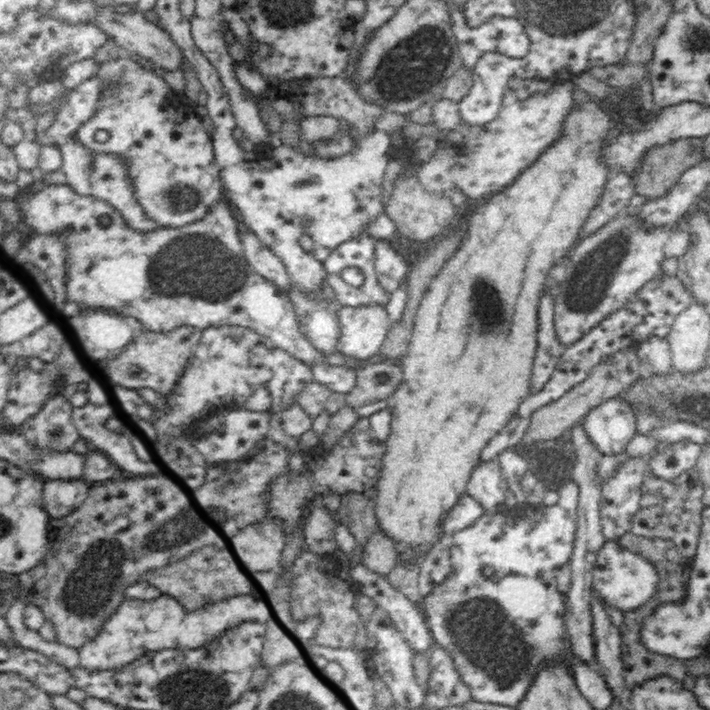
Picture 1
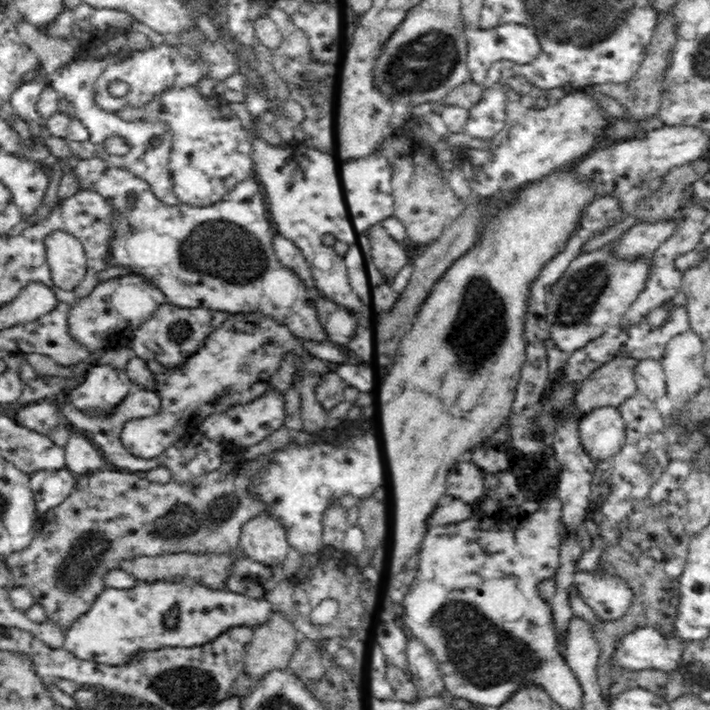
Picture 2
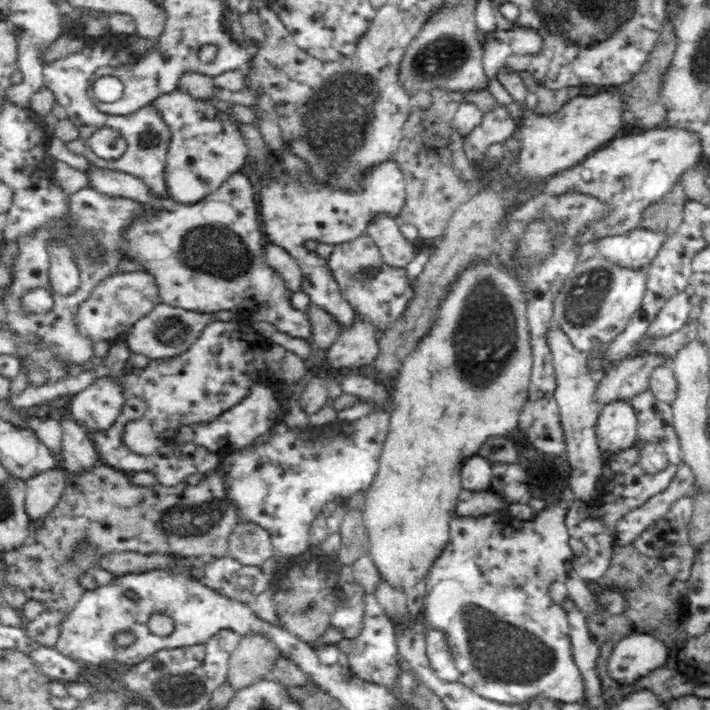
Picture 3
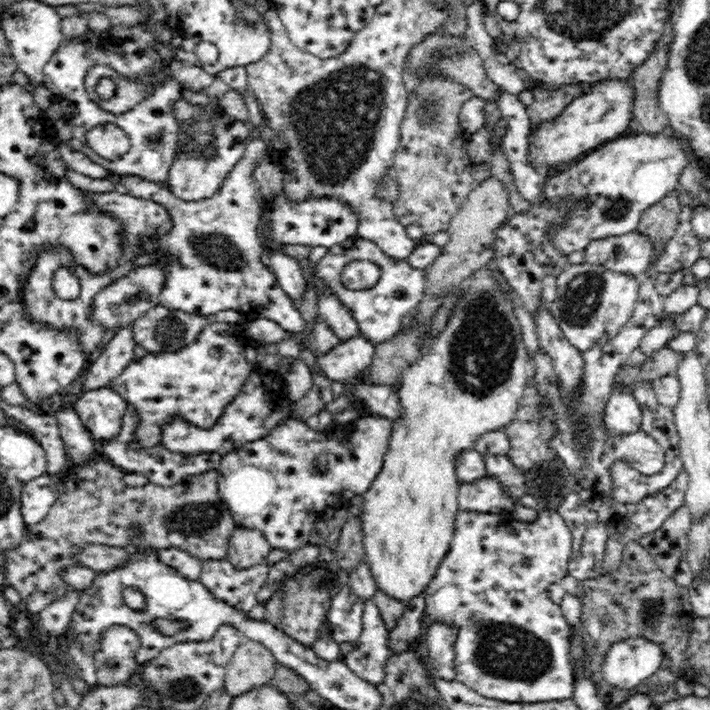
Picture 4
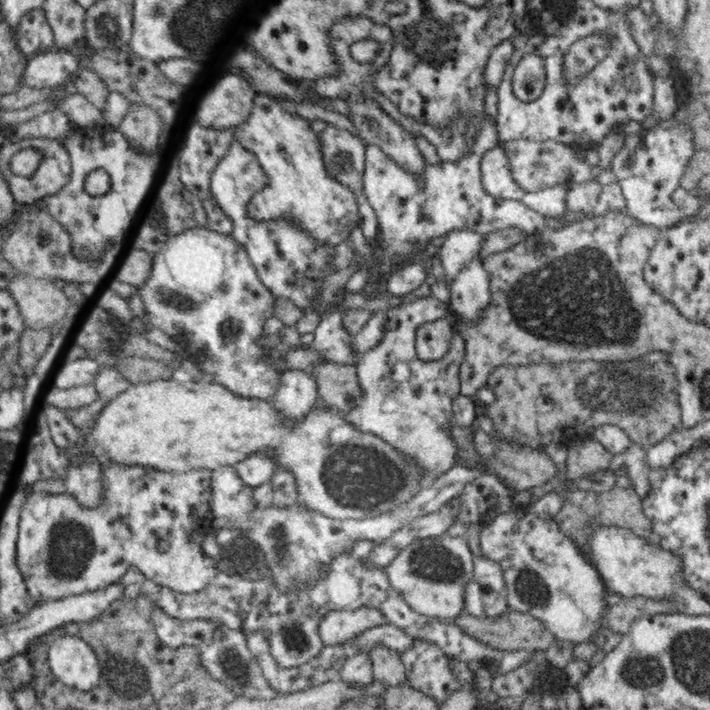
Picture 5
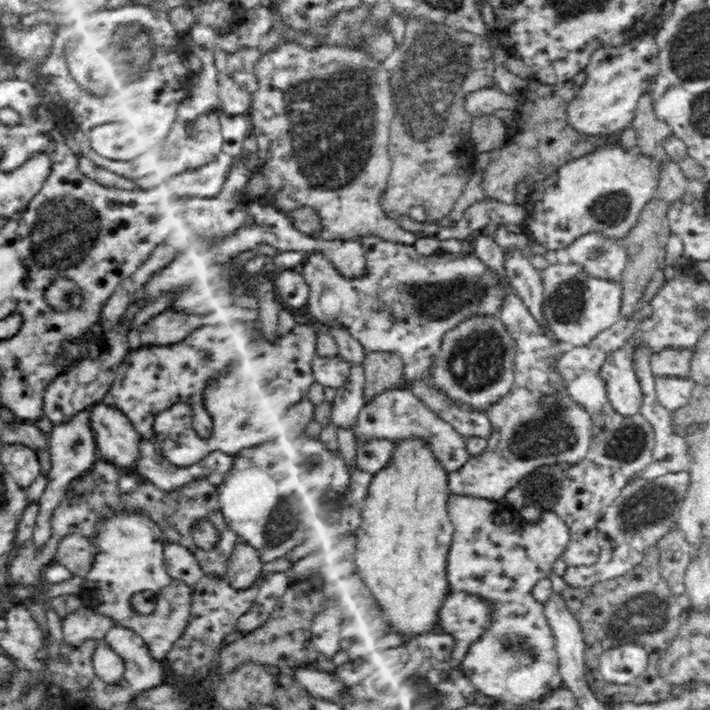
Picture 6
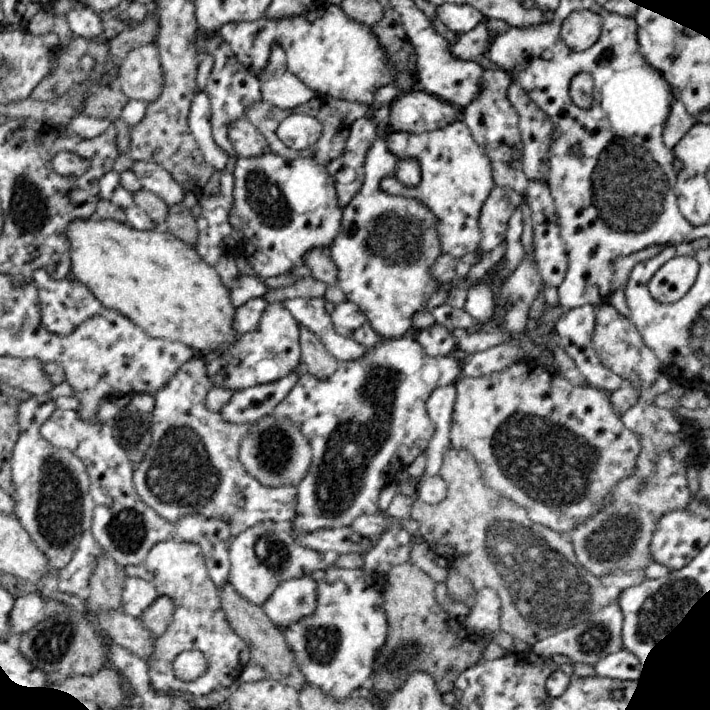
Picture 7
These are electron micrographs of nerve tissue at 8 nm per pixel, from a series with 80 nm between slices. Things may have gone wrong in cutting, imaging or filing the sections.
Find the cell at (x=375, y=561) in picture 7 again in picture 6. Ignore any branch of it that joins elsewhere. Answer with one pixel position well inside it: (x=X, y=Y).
(x=492, y=213)

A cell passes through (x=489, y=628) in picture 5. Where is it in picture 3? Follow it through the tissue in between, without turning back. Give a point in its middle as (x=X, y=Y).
(x=666, y=216)

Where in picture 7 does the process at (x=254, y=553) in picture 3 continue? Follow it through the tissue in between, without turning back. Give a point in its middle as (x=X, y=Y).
(x=247, y=141)

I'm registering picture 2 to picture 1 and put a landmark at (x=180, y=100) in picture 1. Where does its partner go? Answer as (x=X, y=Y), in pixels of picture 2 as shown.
(x=212, y=86)

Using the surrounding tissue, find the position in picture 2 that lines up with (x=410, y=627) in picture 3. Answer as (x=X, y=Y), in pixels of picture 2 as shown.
(x=391, y=628)

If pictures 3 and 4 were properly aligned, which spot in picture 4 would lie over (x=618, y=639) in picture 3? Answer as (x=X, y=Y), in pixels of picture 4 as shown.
(x=618, y=639)

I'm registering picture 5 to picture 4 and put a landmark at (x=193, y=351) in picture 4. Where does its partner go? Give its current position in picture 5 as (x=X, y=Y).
(x=326, y=189)

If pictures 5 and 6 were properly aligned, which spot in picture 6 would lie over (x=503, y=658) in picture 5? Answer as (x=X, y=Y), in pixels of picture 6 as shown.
(x=676, y=243)

